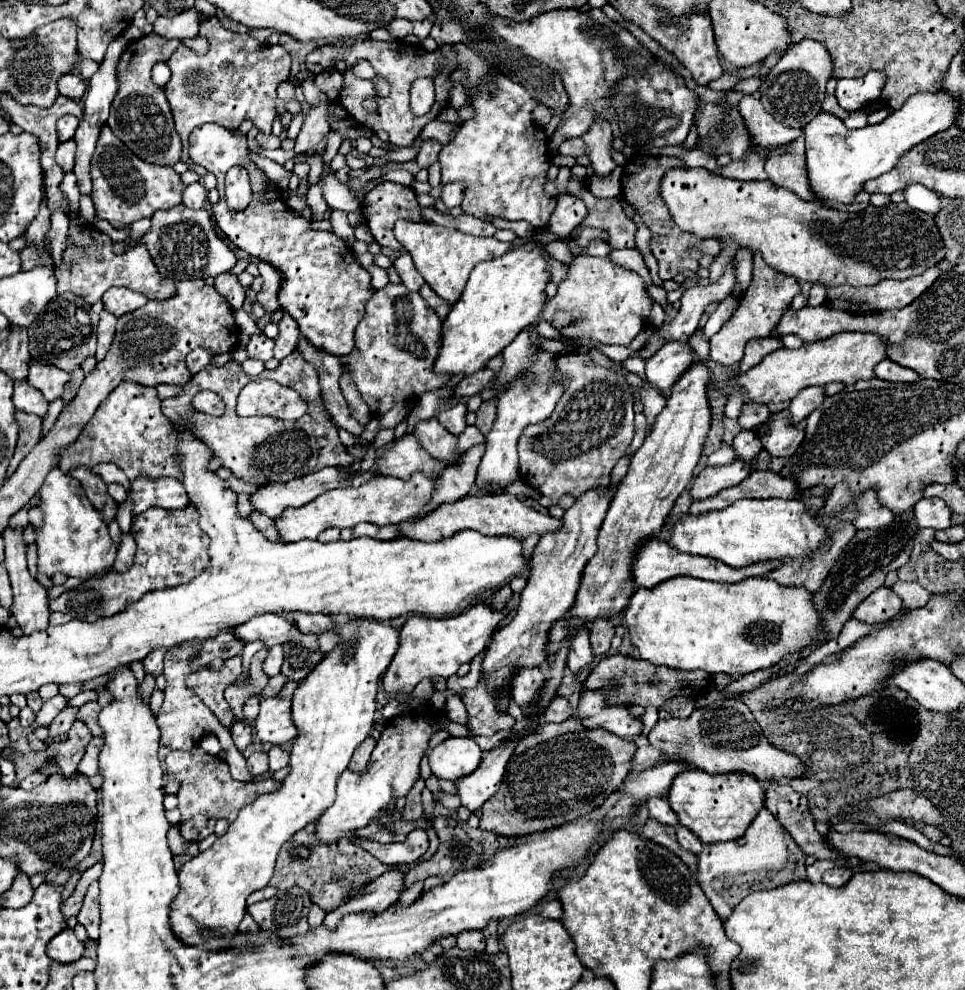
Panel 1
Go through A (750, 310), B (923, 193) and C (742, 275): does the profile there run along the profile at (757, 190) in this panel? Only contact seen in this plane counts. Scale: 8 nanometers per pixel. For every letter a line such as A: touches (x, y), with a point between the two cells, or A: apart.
A: touches (774, 267)
B: touches (919, 209)
C: touches (748, 249)

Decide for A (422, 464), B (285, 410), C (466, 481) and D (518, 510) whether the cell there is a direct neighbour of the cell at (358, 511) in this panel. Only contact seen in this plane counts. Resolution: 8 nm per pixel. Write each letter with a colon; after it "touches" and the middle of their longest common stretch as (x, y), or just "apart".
A: touches (408, 478)
B: apart
C: touches (429, 501)
D: touches (406, 520)

